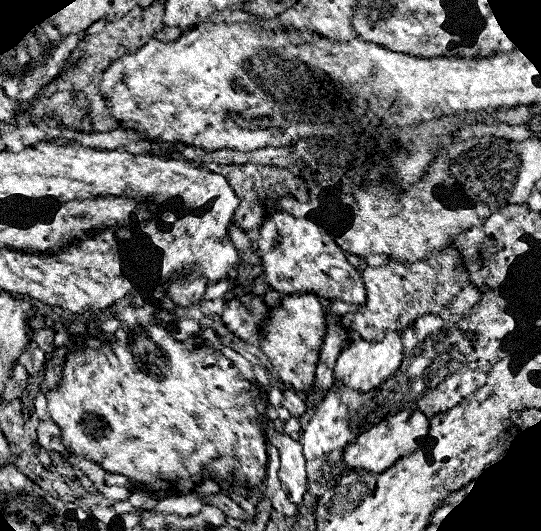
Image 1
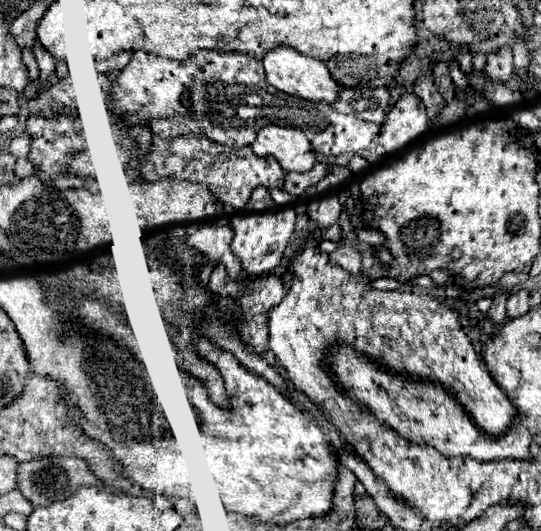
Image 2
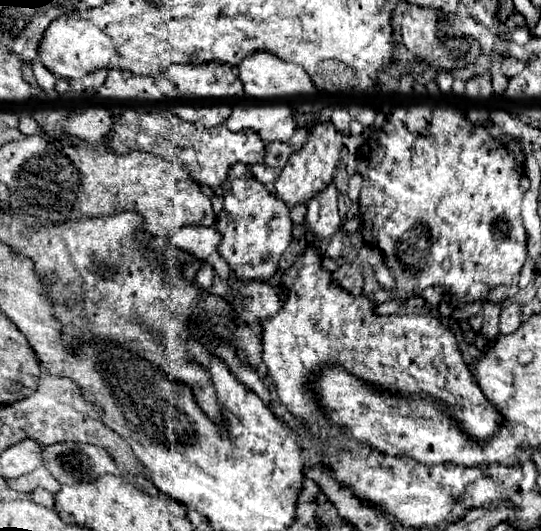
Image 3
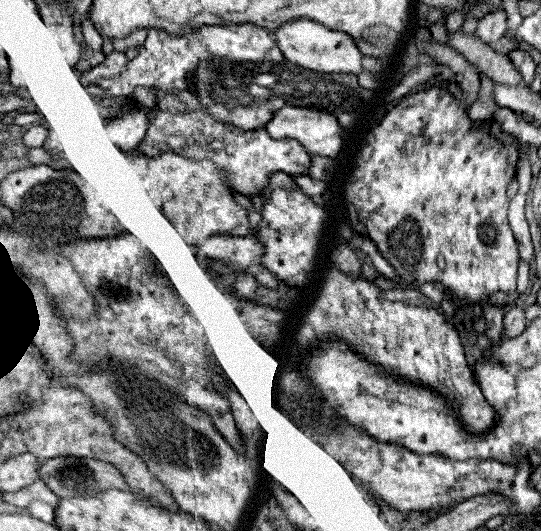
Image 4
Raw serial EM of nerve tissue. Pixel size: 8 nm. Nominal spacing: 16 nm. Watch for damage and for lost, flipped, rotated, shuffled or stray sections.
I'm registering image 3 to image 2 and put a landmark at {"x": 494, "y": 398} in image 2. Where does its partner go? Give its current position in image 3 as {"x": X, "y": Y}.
{"x": 484, "y": 410}

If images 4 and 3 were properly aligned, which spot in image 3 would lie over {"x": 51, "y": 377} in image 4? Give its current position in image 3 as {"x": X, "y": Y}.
{"x": 39, "y": 364}

